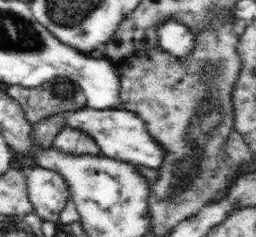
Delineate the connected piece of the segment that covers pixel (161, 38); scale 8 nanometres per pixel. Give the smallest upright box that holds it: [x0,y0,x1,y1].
[157,18,193,59]

